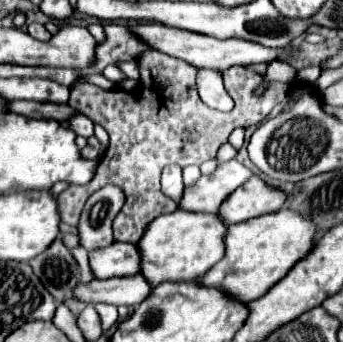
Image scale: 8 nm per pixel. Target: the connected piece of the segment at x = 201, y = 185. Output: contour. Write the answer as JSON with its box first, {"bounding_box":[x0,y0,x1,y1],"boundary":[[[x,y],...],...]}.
{"bounding_box":[178,159,250,213],"boundary":[[[236,159],[220,163],[212,175],[202,175],[194,185],[184,187],[178,209],[192,213],[216,213],[220,203],[250,175],[250,169]]]}

